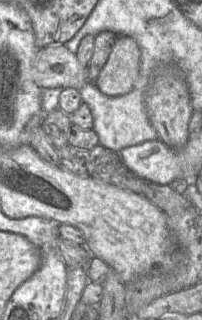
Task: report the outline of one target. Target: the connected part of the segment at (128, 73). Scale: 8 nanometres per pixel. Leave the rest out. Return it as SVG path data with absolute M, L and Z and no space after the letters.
M118 35L95 84L107 96L125 95L134 89L140 64L141 49L136 40L127 35Z

